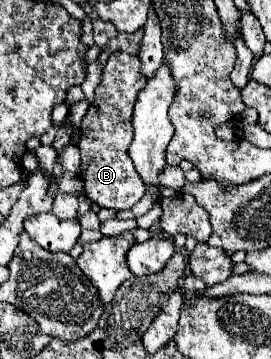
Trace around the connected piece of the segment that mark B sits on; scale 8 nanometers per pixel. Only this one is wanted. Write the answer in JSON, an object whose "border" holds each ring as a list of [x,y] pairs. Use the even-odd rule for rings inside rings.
{"border":[[[112,53],[102,71],[102,81],[94,91],[94,101],[80,123],[78,149],[82,153],[80,179],[84,185],[84,195],[98,207],[116,211],[132,209],[146,191],[128,155],[128,147],[132,143],[132,107],[140,89],[146,85],[146,79],[138,69],[140,61],[134,55]]]}

